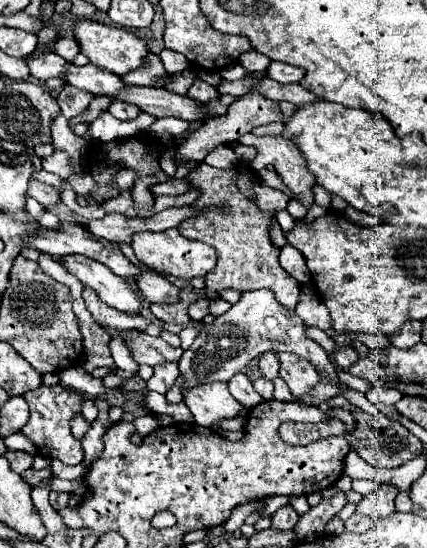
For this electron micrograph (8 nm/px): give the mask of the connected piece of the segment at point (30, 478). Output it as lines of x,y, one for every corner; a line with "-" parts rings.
50,466
38,471
30,468
21,474
23,480
31,486
37,486
42,480
50,478
51,475

